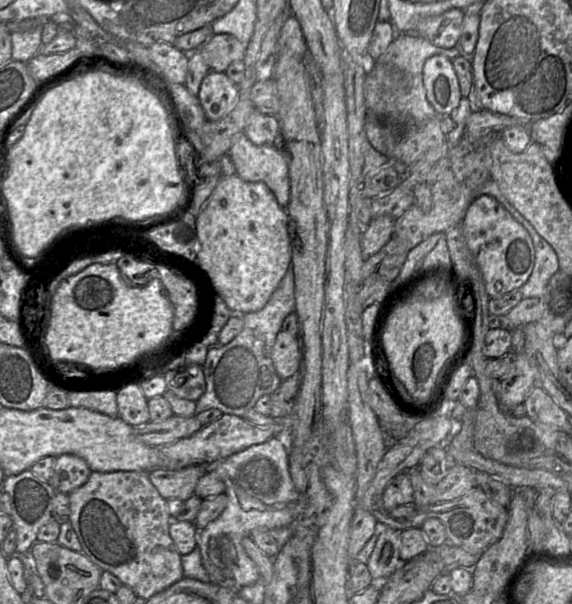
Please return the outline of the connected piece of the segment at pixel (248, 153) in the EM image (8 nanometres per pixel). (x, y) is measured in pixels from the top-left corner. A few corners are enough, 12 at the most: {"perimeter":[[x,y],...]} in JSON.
{"perimeter":[[237,133],[228,153],[236,174],[263,182],[286,209],[288,157]]}

